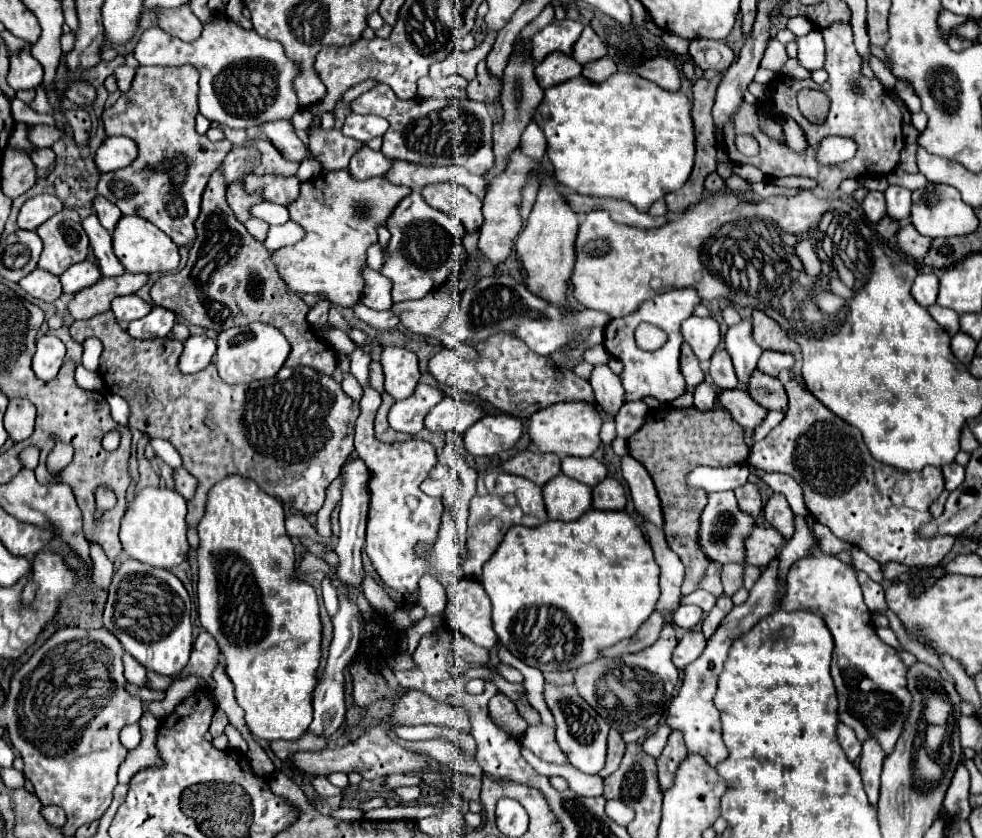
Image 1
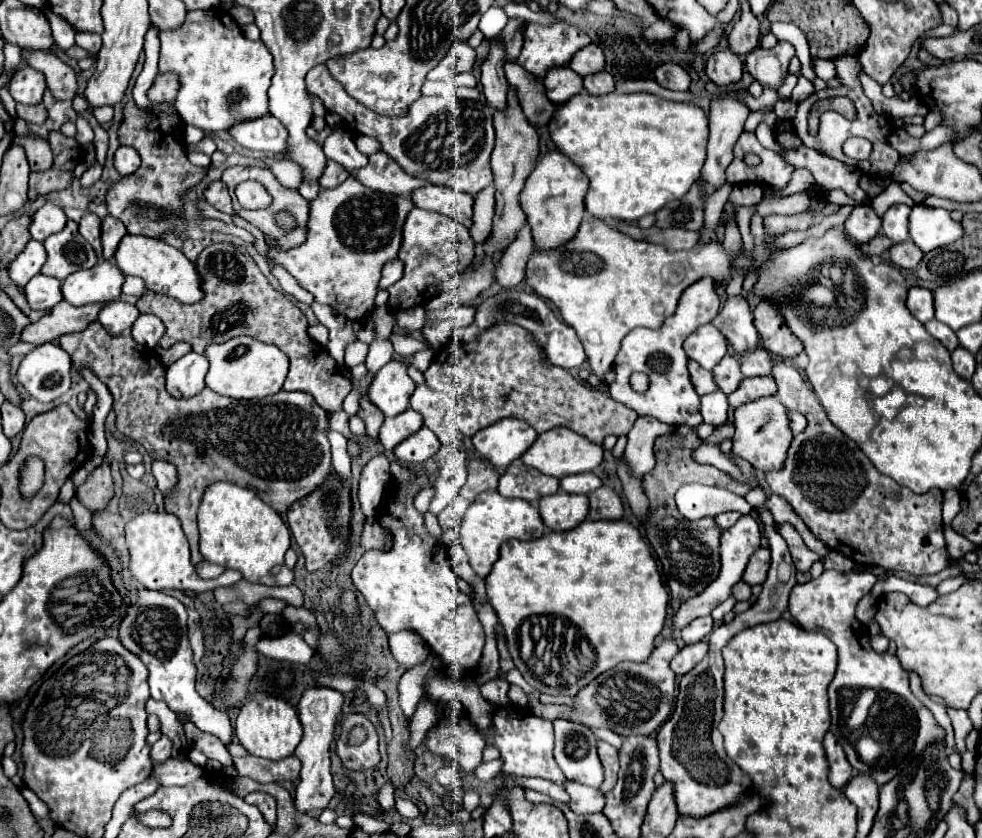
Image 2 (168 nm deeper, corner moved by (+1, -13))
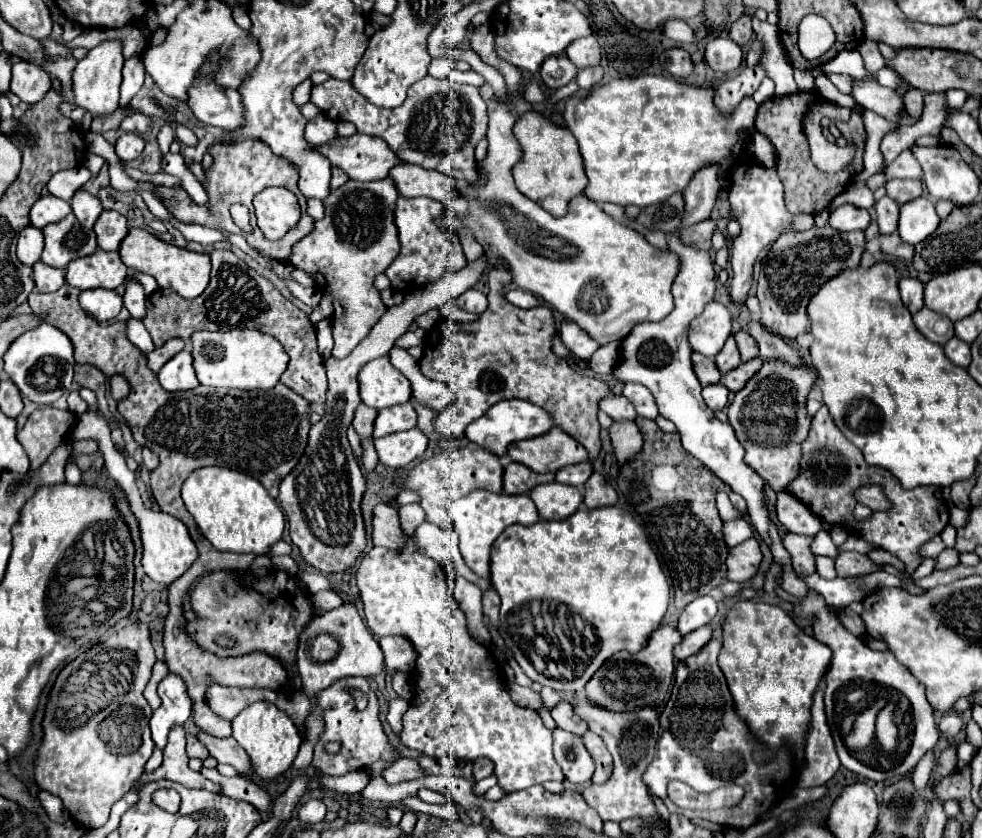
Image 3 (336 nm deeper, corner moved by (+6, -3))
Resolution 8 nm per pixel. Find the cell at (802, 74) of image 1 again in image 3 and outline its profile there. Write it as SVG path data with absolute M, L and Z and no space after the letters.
M829 74L827 78L839 88L839 92L843 92L843 94L849 94L849 92L851 92L851 82L853 82L853 78L843 76L843 74Z

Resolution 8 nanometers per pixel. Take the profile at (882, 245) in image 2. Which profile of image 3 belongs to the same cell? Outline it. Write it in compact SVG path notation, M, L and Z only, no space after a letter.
M831 226L781 234L761 262L761 276L757 280L761 324L785 340L795 340L803 334L809 326L809 318L805 316L809 296L813 296L813 292L839 270L857 266L865 252L865 244L867 240L863 230L839 232Z

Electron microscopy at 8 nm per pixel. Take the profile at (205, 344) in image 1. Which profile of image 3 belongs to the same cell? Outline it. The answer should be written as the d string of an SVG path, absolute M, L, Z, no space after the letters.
M181 350L179 354L175 354L159 370L159 384L167 392L191 390L191 388L199 386L199 380L195 376L195 368L193 368L193 356L189 350Z

